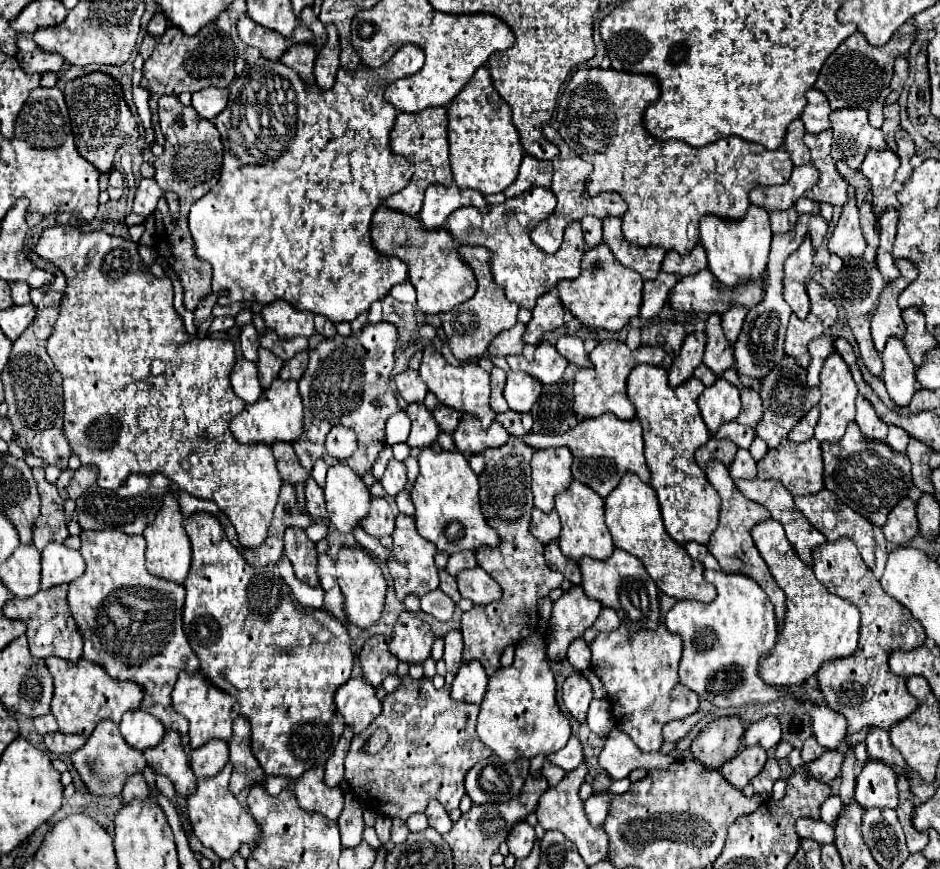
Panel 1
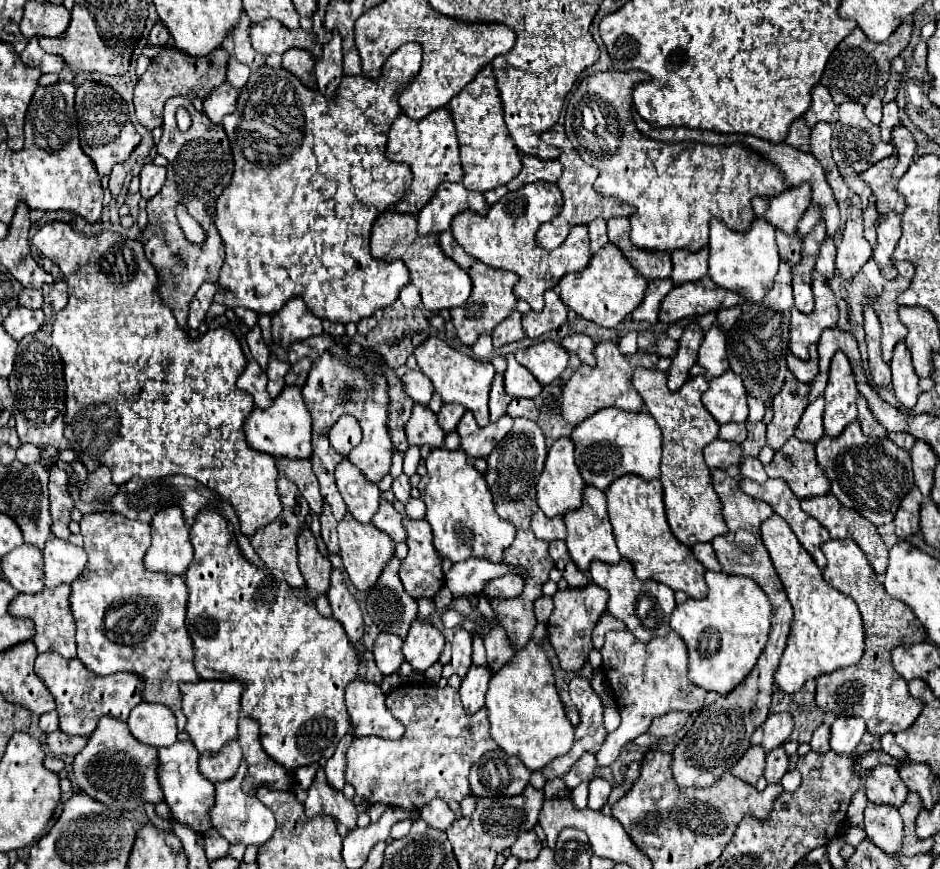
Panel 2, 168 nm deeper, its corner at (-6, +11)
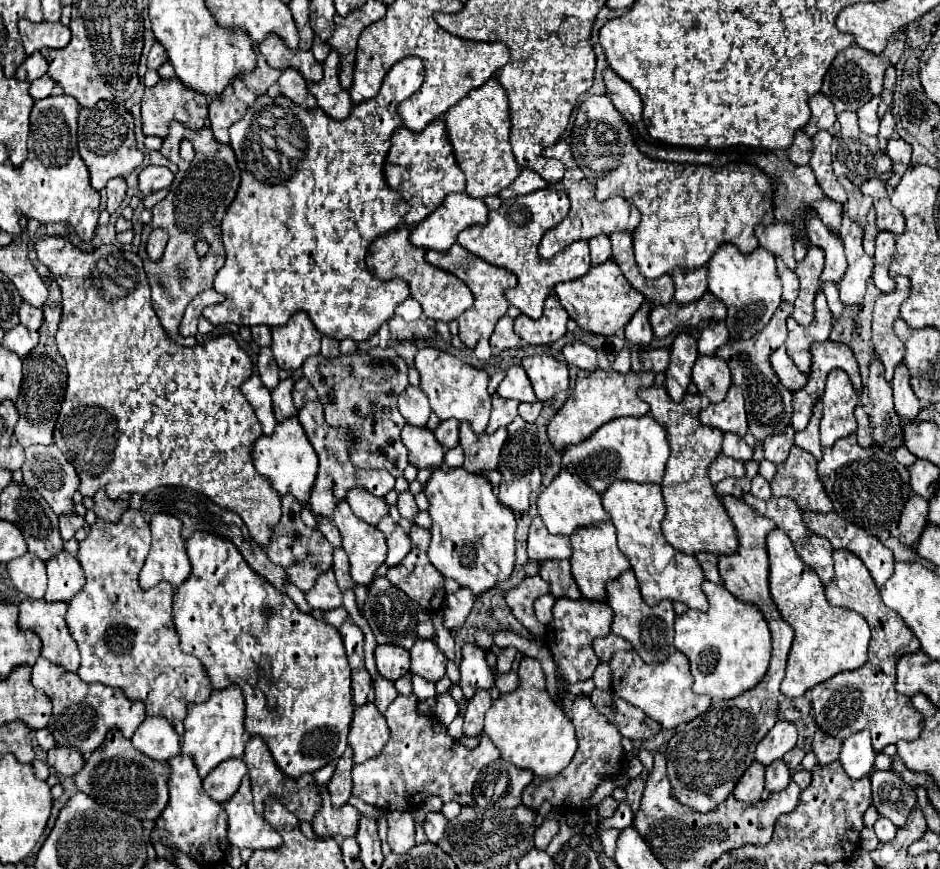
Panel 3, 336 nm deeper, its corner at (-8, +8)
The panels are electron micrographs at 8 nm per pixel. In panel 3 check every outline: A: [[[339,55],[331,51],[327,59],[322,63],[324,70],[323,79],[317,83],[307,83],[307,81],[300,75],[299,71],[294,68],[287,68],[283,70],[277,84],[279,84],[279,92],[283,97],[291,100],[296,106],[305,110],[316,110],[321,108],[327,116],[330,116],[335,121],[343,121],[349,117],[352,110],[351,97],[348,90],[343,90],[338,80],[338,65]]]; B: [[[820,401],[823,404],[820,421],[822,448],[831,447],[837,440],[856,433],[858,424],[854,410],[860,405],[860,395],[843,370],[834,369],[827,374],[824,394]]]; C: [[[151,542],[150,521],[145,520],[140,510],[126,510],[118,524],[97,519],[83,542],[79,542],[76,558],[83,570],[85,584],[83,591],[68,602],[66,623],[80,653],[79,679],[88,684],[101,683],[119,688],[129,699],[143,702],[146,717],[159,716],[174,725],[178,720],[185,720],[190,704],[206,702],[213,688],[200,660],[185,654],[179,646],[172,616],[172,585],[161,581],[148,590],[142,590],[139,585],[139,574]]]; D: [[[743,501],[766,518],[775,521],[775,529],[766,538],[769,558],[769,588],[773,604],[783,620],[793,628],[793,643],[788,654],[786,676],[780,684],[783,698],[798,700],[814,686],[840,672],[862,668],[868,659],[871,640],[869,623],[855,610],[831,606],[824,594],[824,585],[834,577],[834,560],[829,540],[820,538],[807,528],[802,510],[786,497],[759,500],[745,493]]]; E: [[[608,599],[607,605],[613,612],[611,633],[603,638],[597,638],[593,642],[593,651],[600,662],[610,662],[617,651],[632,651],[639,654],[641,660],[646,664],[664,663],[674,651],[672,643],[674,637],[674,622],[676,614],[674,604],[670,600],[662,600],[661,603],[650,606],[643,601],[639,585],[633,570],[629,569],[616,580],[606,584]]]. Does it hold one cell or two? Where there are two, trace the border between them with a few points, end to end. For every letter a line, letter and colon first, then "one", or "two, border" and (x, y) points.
A: two, border (308, 83), (307, 89), (316, 100), (318, 107)
B: one
C: one
D: two, border (776, 527), (789, 538), (798, 557), (818, 577), (823, 585)
E: two, border (611, 633), (625, 639), (632, 648)

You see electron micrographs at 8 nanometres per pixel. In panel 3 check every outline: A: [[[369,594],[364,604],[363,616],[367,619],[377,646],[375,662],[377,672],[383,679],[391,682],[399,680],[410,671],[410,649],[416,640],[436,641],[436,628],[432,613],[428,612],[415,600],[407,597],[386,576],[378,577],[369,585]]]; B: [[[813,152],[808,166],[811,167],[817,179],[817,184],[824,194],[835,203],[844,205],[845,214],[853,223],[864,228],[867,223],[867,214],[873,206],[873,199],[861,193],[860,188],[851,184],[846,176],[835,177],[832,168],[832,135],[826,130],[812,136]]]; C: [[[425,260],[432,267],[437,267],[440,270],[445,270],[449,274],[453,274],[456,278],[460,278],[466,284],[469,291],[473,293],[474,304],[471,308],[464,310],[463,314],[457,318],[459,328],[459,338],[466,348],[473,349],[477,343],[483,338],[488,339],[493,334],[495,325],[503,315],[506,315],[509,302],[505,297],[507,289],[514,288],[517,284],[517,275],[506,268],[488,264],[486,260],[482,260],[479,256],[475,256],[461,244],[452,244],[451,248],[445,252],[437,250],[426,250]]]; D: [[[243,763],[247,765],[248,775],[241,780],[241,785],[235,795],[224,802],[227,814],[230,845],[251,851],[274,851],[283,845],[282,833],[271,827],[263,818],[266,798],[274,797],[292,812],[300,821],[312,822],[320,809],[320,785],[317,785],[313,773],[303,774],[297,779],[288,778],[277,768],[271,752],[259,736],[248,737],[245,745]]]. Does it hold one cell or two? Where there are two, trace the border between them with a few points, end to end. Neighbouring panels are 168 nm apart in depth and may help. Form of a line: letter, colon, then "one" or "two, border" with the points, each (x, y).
A: two, border (378, 645), (393, 644), (409, 651)
B: two, border (838, 177), (838, 183), (847, 194), (845, 205)
C: one
D: two, border (248, 775), (253, 808), (261, 815)

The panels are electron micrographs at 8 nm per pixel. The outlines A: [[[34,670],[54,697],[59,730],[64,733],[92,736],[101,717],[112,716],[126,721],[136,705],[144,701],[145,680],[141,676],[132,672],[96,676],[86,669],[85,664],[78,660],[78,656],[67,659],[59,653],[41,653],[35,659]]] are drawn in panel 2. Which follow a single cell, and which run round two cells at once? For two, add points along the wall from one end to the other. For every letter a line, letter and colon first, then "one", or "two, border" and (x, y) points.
A: one

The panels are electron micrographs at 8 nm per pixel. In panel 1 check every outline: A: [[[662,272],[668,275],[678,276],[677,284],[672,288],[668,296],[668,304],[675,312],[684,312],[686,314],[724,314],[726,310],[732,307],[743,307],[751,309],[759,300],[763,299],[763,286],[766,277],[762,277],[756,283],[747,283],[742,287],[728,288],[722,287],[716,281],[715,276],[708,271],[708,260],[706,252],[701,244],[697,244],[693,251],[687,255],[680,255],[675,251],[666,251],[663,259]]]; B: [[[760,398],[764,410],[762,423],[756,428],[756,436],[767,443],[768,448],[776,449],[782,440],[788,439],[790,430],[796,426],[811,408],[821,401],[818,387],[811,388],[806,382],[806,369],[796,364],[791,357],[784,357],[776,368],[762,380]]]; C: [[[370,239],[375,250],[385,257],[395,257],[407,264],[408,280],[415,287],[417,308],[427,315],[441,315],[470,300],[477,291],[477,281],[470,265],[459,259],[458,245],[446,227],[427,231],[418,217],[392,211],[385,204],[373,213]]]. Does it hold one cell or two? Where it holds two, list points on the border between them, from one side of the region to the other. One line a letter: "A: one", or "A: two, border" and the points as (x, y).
A: two, border (707, 268), (705, 267), (692, 275), (686, 275), (678, 279)
B: one
C: one

